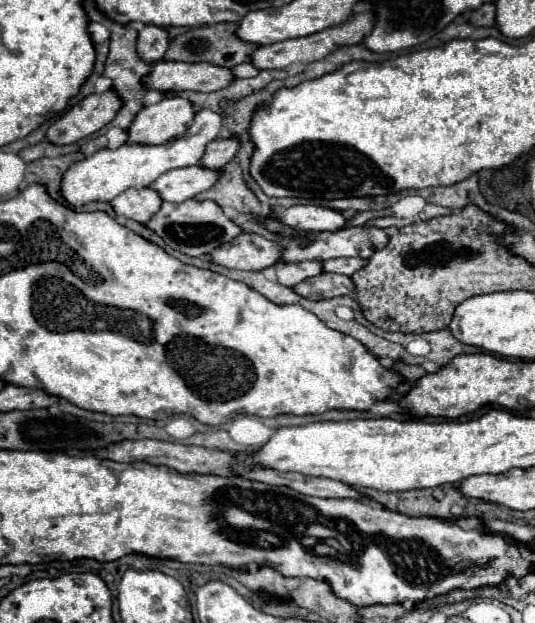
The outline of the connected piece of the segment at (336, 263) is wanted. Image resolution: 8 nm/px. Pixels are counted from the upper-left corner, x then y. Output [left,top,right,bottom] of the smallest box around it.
[324,258,368,276]

